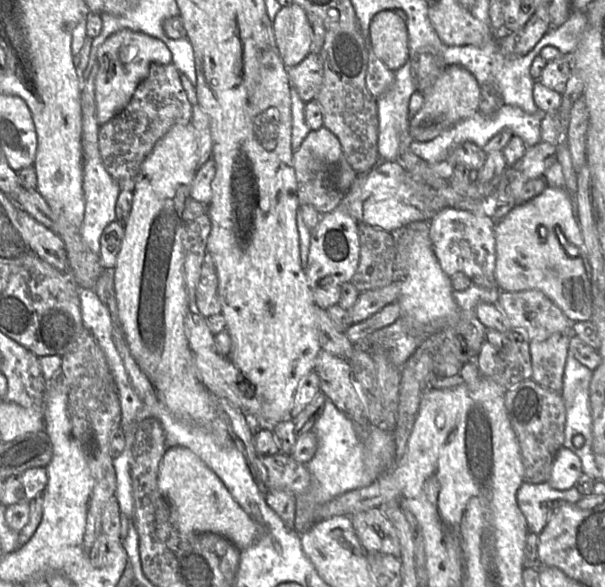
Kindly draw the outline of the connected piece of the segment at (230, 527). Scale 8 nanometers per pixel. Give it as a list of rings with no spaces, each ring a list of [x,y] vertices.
[[[168,448],[158,470],[158,488],[171,507],[171,520],[181,533],[212,532],[230,540],[239,550],[251,546],[260,529],[233,499],[218,476],[190,449]]]

